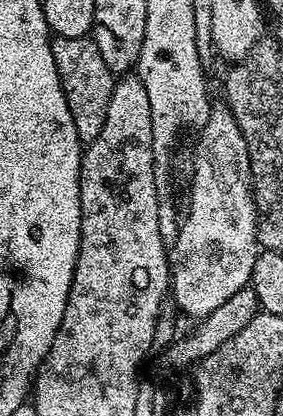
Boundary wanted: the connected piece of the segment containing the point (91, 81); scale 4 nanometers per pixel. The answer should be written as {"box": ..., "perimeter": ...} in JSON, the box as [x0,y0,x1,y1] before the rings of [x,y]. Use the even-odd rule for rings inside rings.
{"box":[50,35,116,145],"perimeter":[[[54,35],[50,40],[52,61],[56,61],[56,73],[60,73],[60,85],[64,89],[64,101],[68,101],[68,113],[72,113],[72,125],[76,125],[78,140],[84,145],[96,141],[100,137],[100,129],[104,129],[104,117],[108,117],[108,101],[112,101],[116,76],[108,69],[108,61],[100,54],[93,38],[81,35],[80,37],[60,37]]]}

